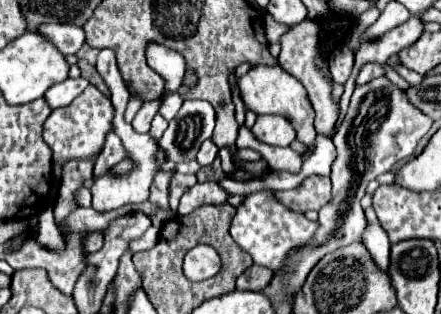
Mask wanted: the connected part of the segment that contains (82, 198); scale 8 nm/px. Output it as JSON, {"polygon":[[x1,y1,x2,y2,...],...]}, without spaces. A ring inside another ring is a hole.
{"polygon":[[93,177,86,180,84,182,84,188,80,188,78,190,78,194,76,194,76,202,78,202,78,206,90,206,92,204,92,194,90,192,90,187,94,183]]}

